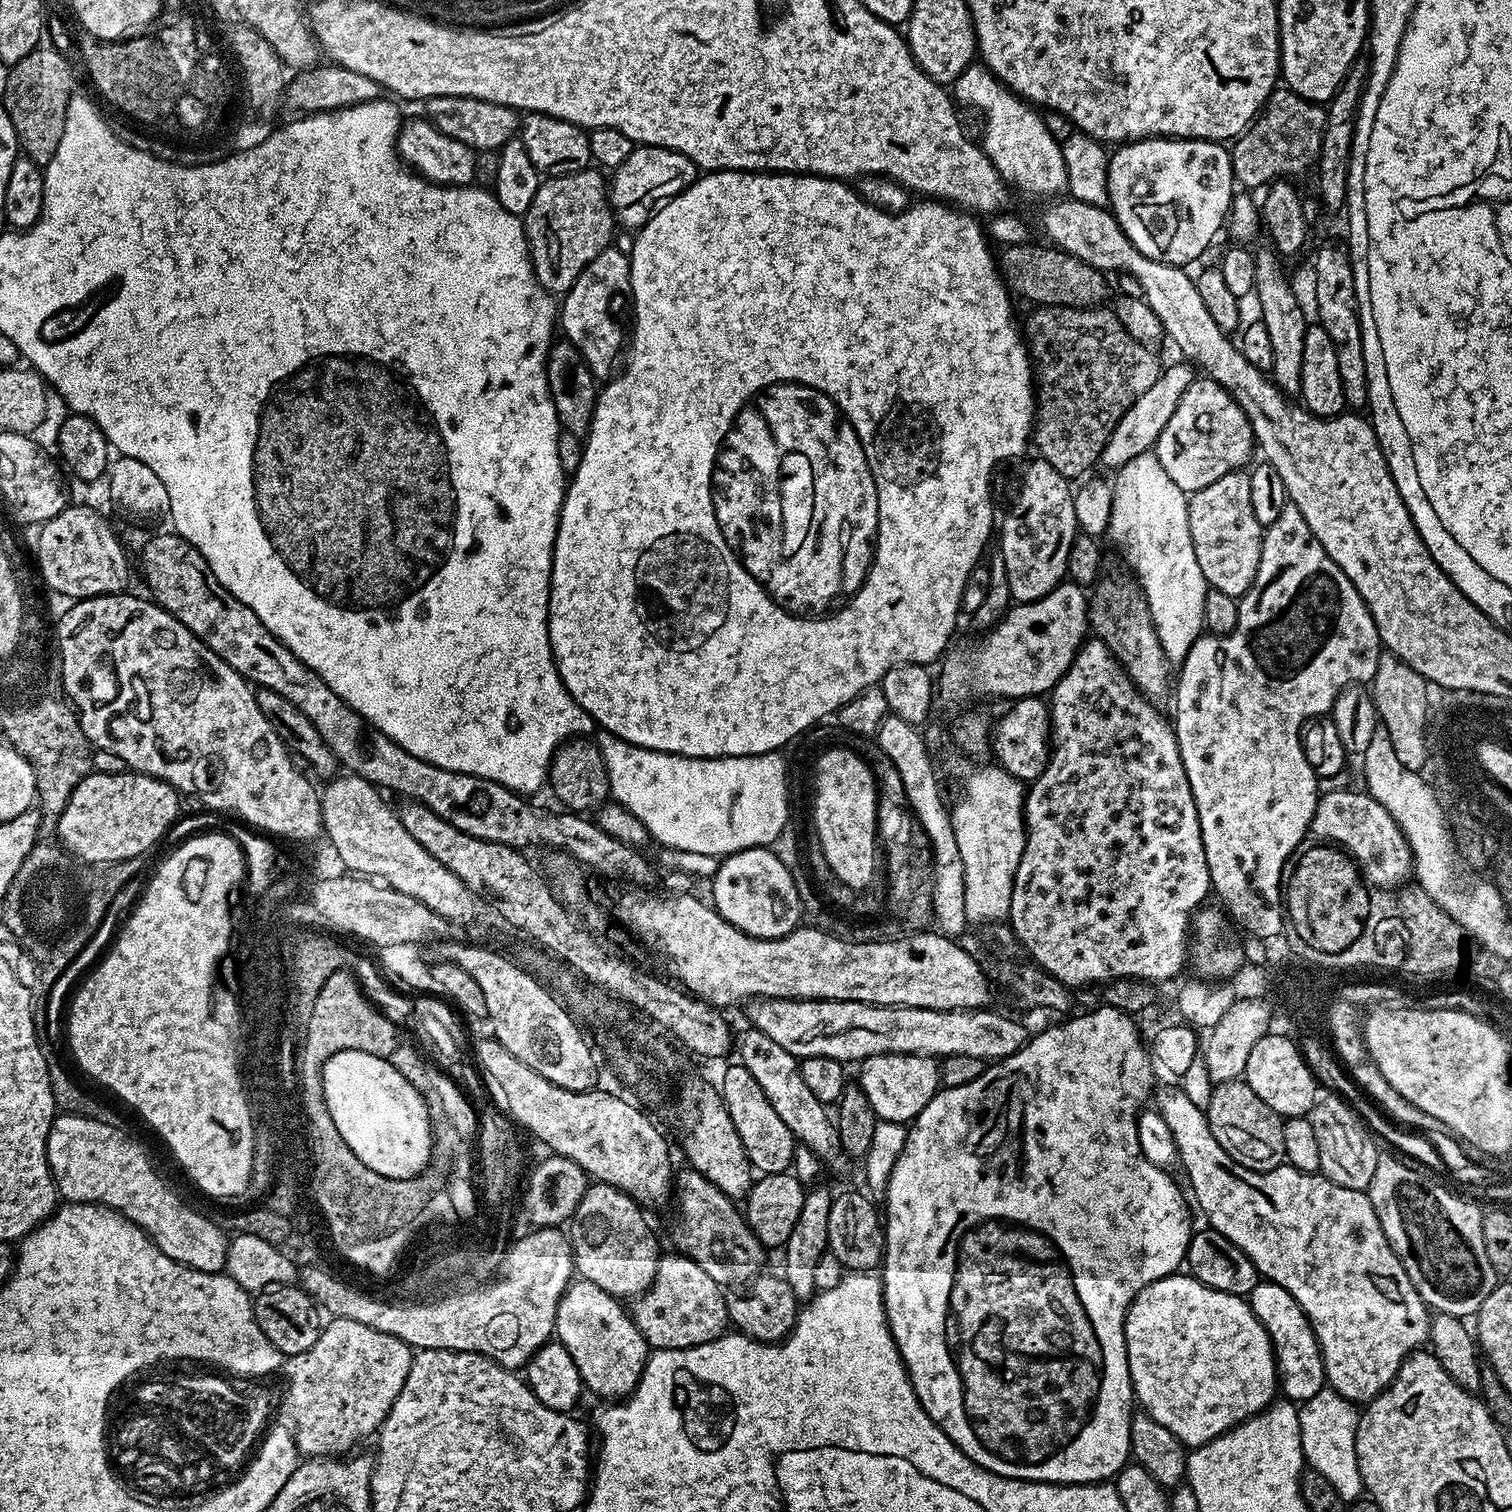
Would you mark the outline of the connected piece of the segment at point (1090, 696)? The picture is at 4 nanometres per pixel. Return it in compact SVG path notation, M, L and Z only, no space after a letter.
M1085 639L1080 652L1074 658L1070 670L1052 687L1051 757L1041 776L1027 785L1024 797L1024 849L1018 862L1018 870L1012 887L1012 901L1008 920L1012 935L1029 952L1031 959L1054 978L1073 990L1080 990L1091 980L1107 982L1121 978L1134 980L1172 980L1184 964L1190 960L1190 925L1197 908L1210 896L1212 883L1206 866L1206 850L1202 846L1202 830L1198 822L1198 810L1194 806L1194 794L1182 766L1182 754L1178 750L1175 727L1159 712L1153 701L1140 695L1124 665L1117 662L1101 640Z

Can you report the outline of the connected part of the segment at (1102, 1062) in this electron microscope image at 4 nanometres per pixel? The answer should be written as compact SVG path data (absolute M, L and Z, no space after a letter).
M1099 1006L1093 1012L1084 1012L1081 1016L1073 1015L1071 1018L1064 1018L1061 1024L1052 1024L1044 1028L1040 1033L1033 1035L1024 1041L1024 1044L1017 1052L1005 1056L1004 1059L989 1063L984 1072L974 1078L974 1082L966 1082L966 1086L954 1086L937 1091L932 1101L917 1114L915 1120L911 1121L904 1137L902 1152L894 1162L894 1168L890 1170L888 1187L882 1193L884 1208L882 1204L882 1223L884 1225L884 1259L882 1261L882 1283L884 1286L884 1309L888 1319L888 1329L896 1343L896 1349L904 1359L904 1368L908 1371L908 1380L914 1386L918 1402L930 1414L930 1418L941 1430L951 1438L954 1446L966 1454L978 1466L985 1468L987 1472L993 1472L1004 1476L1007 1480L1038 1480L1042 1484L1098 1484L1111 1481L1129 1463L1132 1447L1130 1446L1130 1422L1134 1415L1134 1393L1132 1390L1132 1379L1128 1369L1128 1351L1124 1341L1124 1319L1128 1313L1128 1307L1134 1302L1134 1298L1146 1286L1158 1282L1162 1278L1173 1275L1176 1268L1185 1263L1188 1255L1188 1243L1192 1240L1194 1225L1192 1216L1188 1213L1189 1201L1186 1199L1186 1192L1183 1187L1179 1188L1174 1181L1168 1177L1169 1173L1163 1168L1154 1166L1142 1154L1138 1142L1138 1126L1136 1117L1145 1107L1148 1095L1152 1092L1152 1083L1156 1076L1152 1073L1154 1060L1149 1049L1140 1041L1140 1032L1131 1015L1117 1008Z

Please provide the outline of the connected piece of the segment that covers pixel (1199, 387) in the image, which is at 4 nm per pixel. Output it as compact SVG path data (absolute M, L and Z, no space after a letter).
M1196 378L1182 394L1178 410L1170 414L1154 451L1162 470L1184 493L1191 494L1218 482L1222 474L1241 471L1252 456L1252 448L1254 452L1252 427L1236 399L1221 384Z

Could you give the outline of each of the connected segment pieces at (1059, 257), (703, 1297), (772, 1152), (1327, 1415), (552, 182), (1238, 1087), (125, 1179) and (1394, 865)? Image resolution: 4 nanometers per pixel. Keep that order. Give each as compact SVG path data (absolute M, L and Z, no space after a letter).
M1032 243L1009 244L998 256L1004 283L1017 297L1025 296L1036 306L1057 304L1063 308L1095 308L1107 301L1104 299L1108 296L1109 277L1099 268L1082 262L1082 258L1063 252L1061 248Z
M677 1252L665 1253L660 1257L654 1282L643 1295L635 1297L631 1301L630 1315L651 1349L693 1348L696 1345L714 1341L727 1333L730 1326L728 1303L727 1297L722 1292L721 1285L714 1282L714 1278L711 1278L710 1274L706 1273L706 1270L703 1270L702 1266L698 1266L692 1259L681 1256Z
M733 1062L724 1072L724 1077L718 1083L718 1091L724 1101L724 1109L734 1122L734 1130L738 1130L738 1138L748 1155L748 1163L757 1173L786 1172L792 1166L794 1141L792 1132L778 1118L774 1106L762 1094L762 1086L754 1082L754 1074L746 1070L743 1064Z
M1326 1386L1321 1392L1314 1394L1314 1398L1303 1401L1299 1409L1302 1450L1307 1467L1318 1470L1318 1474L1323 1474L1330 1482L1330 1486L1338 1490L1338 1498L1346 1502L1361 1499L1364 1483L1360 1477L1356 1457L1357 1405Z
M592 166L583 172L541 179L538 194L534 194L534 202L530 202L530 210L522 219L534 274L540 285L553 294L566 293L574 286L578 274L610 247L612 231L618 228L608 202L605 173Z
M1243 1078L1215 1085L1208 1100L1206 1115L1218 1146L1222 1146L1222 1150L1226 1150L1234 1162L1255 1172L1269 1172L1285 1163L1282 1142L1284 1120L1270 1110L1270 1106L1266 1106L1266 1102L1262 1102L1254 1090L1250 1090Z
M57 1115L56 1119L52 1121L50 1126L50 1134L48 1135L48 1141L46 1142L46 1158L48 1159L48 1168L52 1171L52 1181L56 1183L56 1191L65 1201L74 1204L103 1204L105 1208L113 1208L115 1212L119 1212L128 1220L134 1221L134 1223L141 1228L145 1234L147 1234L153 1242L162 1250L162 1254L166 1254L170 1258L174 1258L178 1263L184 1264L188 1268L194 1270L202 1270L203 1272L218 1272L223 1273L228 1263L228 1241L229 1237L226 1232L217 1224L215 1219L207 1220L200 1212L195 1212L192 1208L187 1208L166 1185L160 1181L158 1173L152 1169L152 1164L148 1161L148 1156L131 1140L125 1133L125 1129L115 1128L112 1125L108 1125L107 1122L100 1122L94 1117L84 1117L75 1115Z
M1332 790L1317 799L1311 833L1322 840L1330 841L1345 849L1361 866L1365 879L1373 887L1390 890L1403 885L1413 871L1413 856L1401 829L1388 810L1360 790Z

